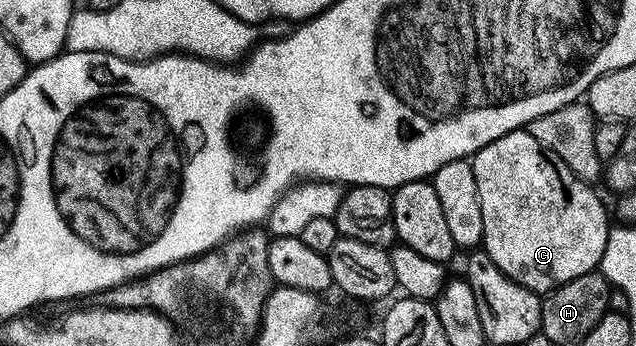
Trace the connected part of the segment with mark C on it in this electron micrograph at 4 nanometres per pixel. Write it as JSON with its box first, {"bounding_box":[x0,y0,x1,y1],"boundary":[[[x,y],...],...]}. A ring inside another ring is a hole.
{"bounding_box":[470,128,608,295],"boundary":[[[526,128],[515,129],[512,133],[501,135],[501,139],[493,139],[493,143],[478,149],[470,158],[470,162],[473,167],[473,176],[477,178],[477,195],[481,199],[481,220],[485,223],[482,252],[487,253],[489,259],[493,259],[493,263],[497,263],[497,267],[501,267],[501,271],[505,271],[505,275],[509,275],[509,279],[521,283],[521,287],[531,289],[537,294],[546,295],[558,285],[569,283],[569,279],[577,279],[577,275],[593,273],[599,269],[599,260],[605,255],[605,247],[607,246],[608,206],[606,209],[602,199],[591,190],[594,188],[577,175],[573,175],[573,171],[569,171],[569,167],[565,167],[565,163],[561,163],[561,159],[557,159],[557,155],[553,155],[553,151],[541,147],[541,143],[537,143],[537,139],[533,139],[533,135],[527,132]]]}

